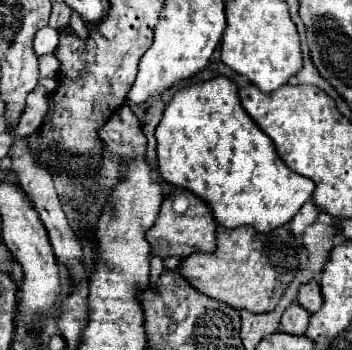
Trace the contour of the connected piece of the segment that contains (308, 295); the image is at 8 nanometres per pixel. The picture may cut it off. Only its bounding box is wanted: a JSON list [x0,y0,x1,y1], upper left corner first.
[298,281,322,313]

